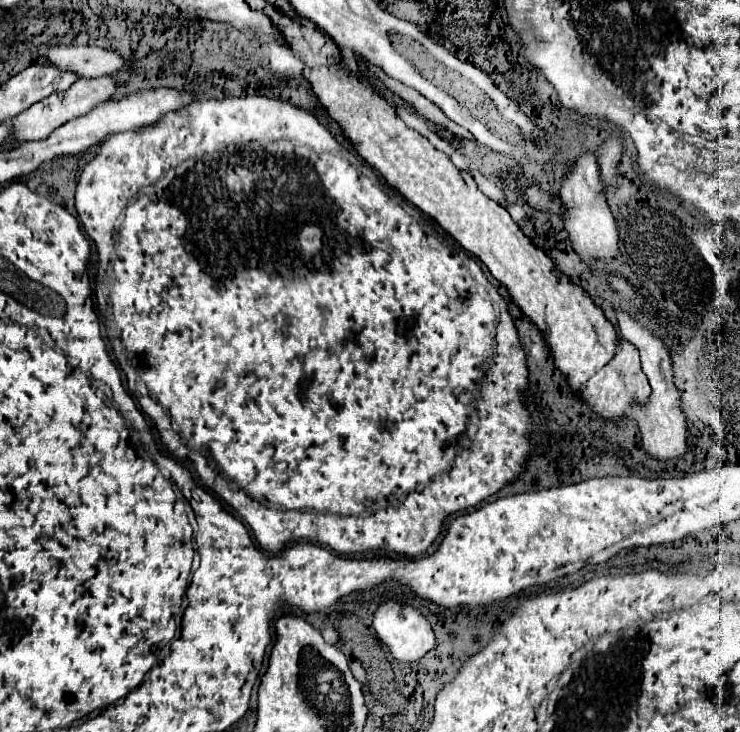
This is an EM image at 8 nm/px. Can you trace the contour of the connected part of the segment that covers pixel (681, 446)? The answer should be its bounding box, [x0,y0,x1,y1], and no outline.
[617,310,687,458]

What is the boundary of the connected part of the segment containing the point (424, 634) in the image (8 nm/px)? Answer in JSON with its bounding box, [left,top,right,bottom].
[373,600,435,662]

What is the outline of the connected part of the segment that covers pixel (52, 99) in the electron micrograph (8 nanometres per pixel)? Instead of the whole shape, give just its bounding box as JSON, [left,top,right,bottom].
[11,76,121,142]

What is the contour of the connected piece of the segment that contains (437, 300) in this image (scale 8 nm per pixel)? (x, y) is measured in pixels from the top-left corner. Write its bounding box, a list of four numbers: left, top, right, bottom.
[75,96,531,556]

